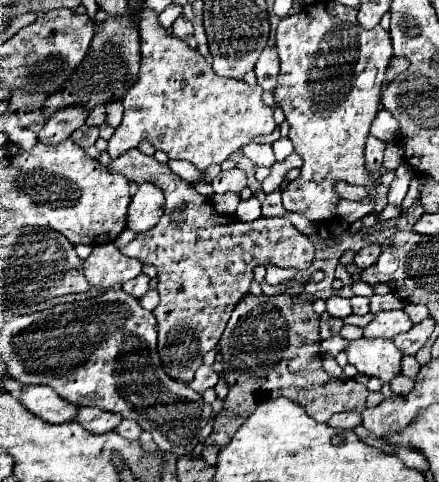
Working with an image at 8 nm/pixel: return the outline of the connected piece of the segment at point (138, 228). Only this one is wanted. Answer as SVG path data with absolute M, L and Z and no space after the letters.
M144 182L132 196L126 226L136 233L143 233L158 224L164 210L164 194L158 186Z

